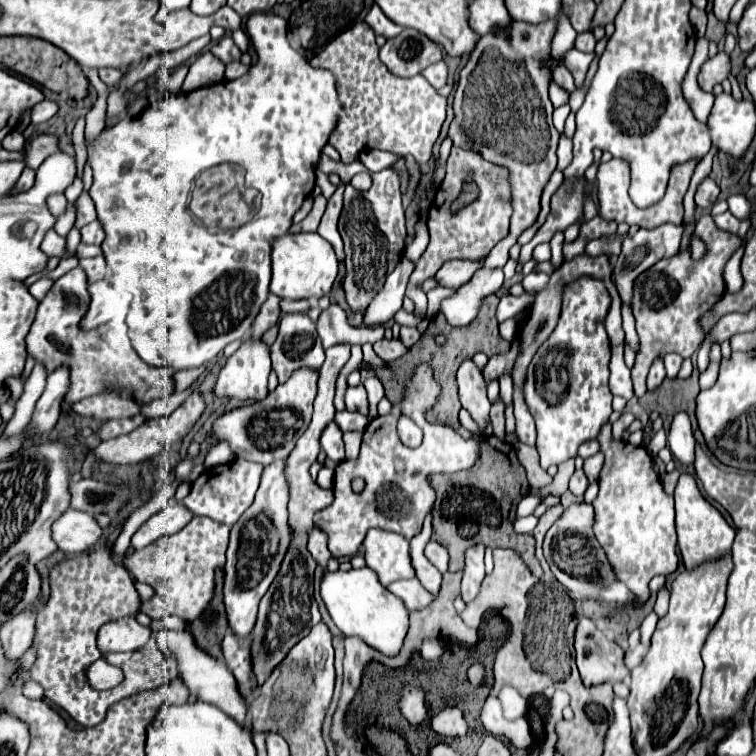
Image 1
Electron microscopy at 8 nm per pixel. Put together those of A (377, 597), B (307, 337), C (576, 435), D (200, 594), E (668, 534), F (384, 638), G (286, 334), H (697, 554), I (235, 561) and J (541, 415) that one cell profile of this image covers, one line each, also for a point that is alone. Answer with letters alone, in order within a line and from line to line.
A F
B G
C J
D
E
H
I

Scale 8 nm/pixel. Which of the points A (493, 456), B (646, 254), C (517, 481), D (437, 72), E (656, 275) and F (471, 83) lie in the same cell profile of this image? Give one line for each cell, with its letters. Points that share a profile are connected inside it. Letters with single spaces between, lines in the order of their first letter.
A C
B
D
E
F

